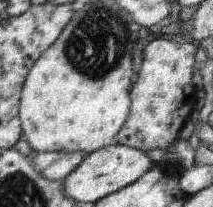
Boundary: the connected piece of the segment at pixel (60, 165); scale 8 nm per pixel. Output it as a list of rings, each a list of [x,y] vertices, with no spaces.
[[[49,151],[38,152],[32,163],[49,180],[64,181],[86,159],[84,152]]]

